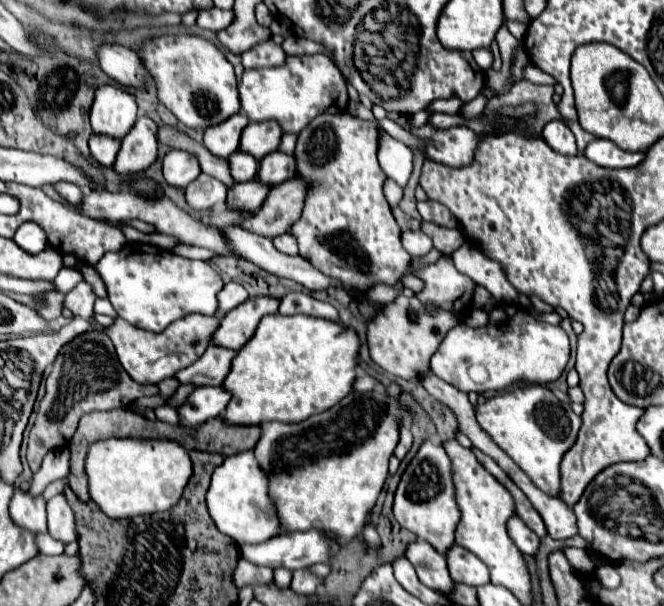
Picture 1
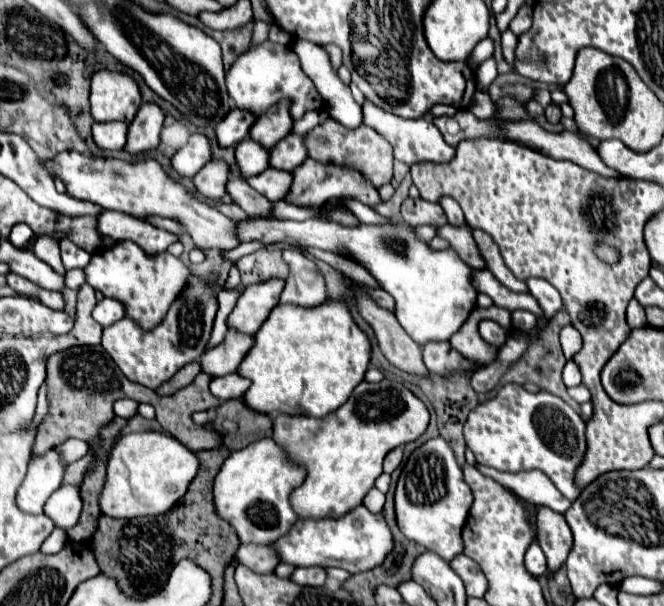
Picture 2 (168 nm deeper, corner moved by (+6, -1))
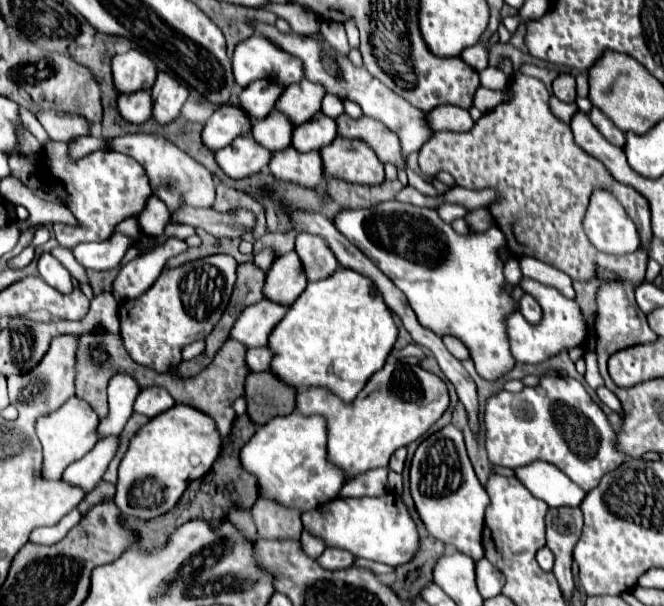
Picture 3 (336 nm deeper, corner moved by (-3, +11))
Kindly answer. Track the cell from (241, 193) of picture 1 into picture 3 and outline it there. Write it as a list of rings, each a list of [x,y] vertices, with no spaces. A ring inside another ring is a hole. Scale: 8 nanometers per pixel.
[[[292,146],[286,150],[274,152],[270,158],[268,170],[276,180],[290,182],[308,190],[314,190],[324,178],[324,172],[320,166],[320,154],[318,152],[300,154]]]

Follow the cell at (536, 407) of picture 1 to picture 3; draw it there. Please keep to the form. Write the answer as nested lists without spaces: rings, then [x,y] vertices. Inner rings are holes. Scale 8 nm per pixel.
[[[544,375],[540,378],[538,386],[530,388],[526,386],[518,394],[510,394],[506,390],[490,396],[486,400],[484,410],[484,426],[486,426],[486,452],[492,464],[498,466],[524,466],[532,460],[548,460],[556,464],[570,480],[574,480],[582,490],[592,490],[600,482],[600,478],[612,470],[616,470],[626,456],[616,452],[616,432],[610,428],[604,412],[600,406],[590,398],[590,394],[584,390],[584,386],[578,380],[559,375]]]

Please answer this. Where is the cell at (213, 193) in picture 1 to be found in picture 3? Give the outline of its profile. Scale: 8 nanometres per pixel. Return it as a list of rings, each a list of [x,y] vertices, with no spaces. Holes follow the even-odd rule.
[[[236,138],[232,144],[216,152],[216,162],[226,176],[240,180],[268,166],[270,156],[272,152],[260,148],[260,144],[256,144],[252,138]]]

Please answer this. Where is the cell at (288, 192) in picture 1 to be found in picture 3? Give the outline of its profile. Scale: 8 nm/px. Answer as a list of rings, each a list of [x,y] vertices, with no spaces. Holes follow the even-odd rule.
[[[334,138],[332,144],[320,150],[320,156],[328,178],[340,178],[364,186],[384,182],[384,166],[376,158],[374,150],[362,140]]]

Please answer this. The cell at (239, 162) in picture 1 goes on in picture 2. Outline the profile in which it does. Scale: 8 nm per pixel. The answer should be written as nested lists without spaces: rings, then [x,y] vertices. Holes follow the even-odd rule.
[[[249,136],[237,144],[235,156],[237,156],[237,166],[245,178],[261,174],[269,166],[267,164],[269,150],[263,148],[259,142],[251,140]]]

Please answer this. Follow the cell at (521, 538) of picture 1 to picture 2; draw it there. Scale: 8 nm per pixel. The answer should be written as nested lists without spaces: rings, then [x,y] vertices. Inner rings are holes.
[[[533,542],[533,544],[529,546],[529,550],[527,550],[527,554],[525,554],[525,566],[527,566],[527,570],[529,570],[535,578],[539,578],[539,576],[543,576],[543,574],[547,572],[547,562],[545,562],[543,550],[539,548],[537,542]]]

